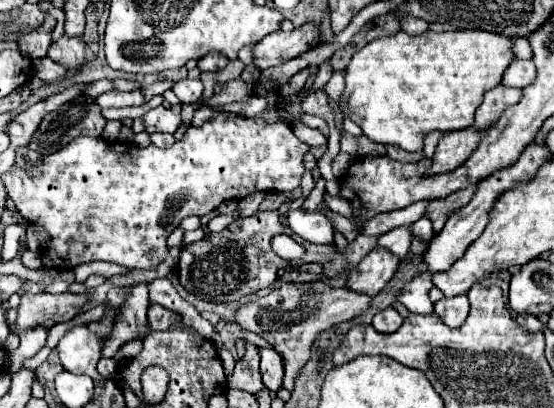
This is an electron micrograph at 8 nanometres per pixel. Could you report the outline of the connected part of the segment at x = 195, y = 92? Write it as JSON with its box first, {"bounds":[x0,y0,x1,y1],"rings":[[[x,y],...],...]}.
{"bounds":[172,79,204,103],"rings":[[[180,79],[172,85],[172,91],[176,93],[176,97],[182,101],[182,103],[196,103],[200,101],[202,97],[202,91],[204,91],[204,85],[200,79]]]}

